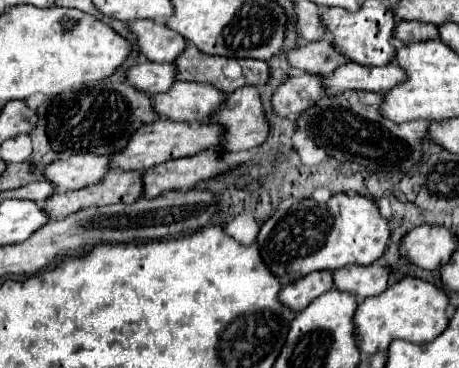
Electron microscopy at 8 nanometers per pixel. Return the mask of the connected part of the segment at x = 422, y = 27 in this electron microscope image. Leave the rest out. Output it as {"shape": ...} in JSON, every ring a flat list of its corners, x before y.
{"shape":[[397,22,395,28,395,38,399,38,401,42,415,42,415,40,433,40,437,38,437,26,435,24,427,24,427,22]]}

